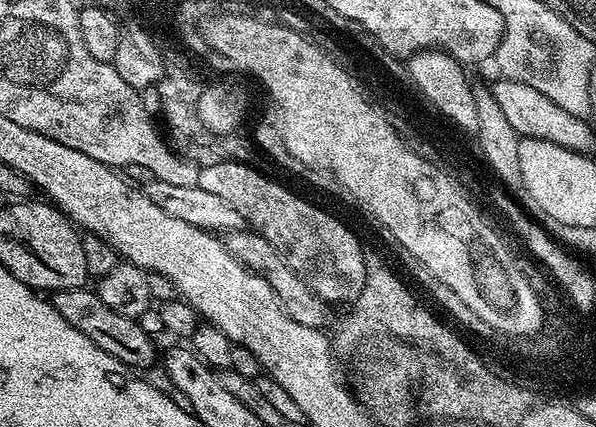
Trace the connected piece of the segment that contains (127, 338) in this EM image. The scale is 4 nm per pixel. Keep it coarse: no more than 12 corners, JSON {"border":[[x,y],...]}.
{"border":[[82,286],[50,292],[77,333],[132,369],[152,366],[153,336]]}

